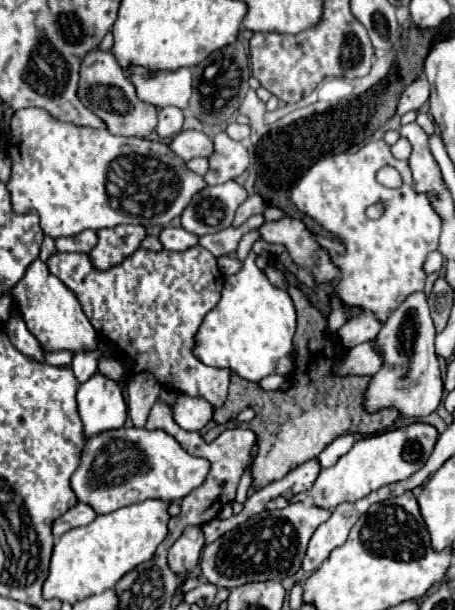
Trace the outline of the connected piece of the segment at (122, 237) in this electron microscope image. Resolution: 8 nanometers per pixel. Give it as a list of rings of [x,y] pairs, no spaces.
[[[119,224],[115,228],[103,228],[97,234],[99,234],[99,244],[89,252],[89,260],[95,270],[105,272],[121,264],[125,258],[129,258],[133,252],[141,248],[143,238],[147,236],[147,228]]]

